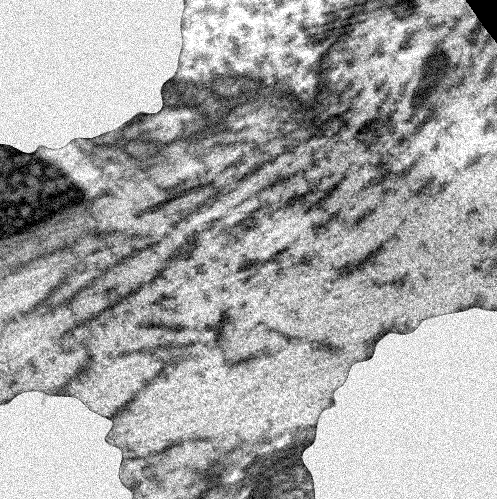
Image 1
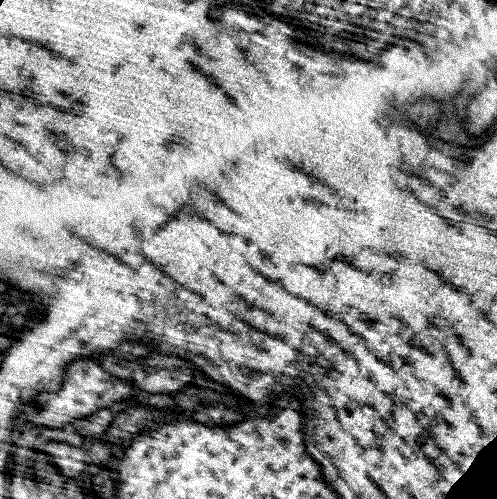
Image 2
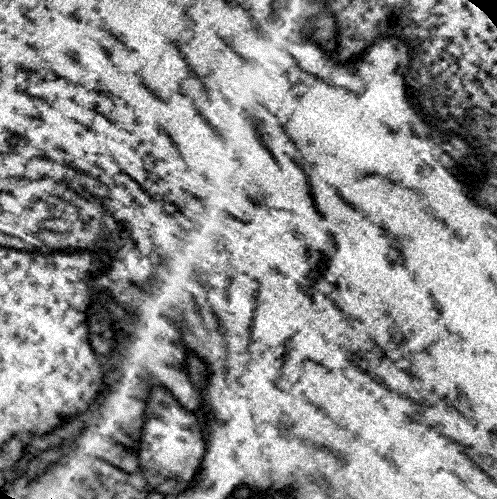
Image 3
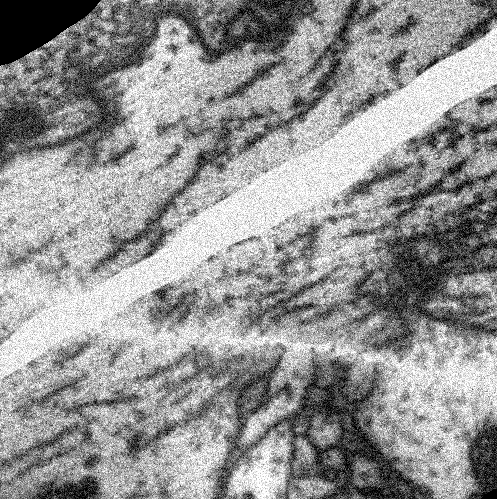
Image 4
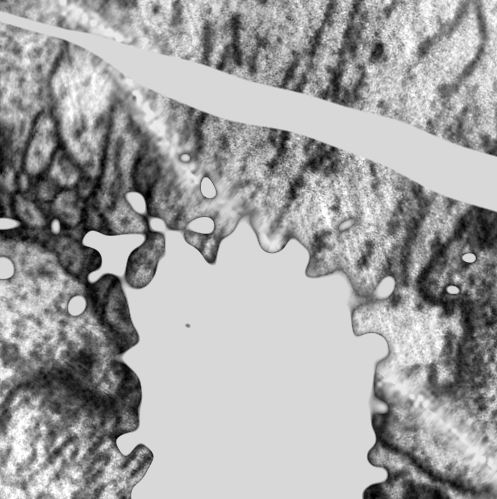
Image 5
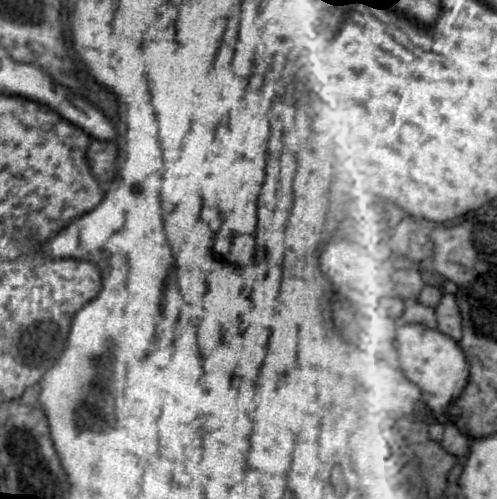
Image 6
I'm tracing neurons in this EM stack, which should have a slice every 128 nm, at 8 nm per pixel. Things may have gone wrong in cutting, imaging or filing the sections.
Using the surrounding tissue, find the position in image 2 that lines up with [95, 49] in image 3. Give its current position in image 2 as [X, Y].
[479, 336]

